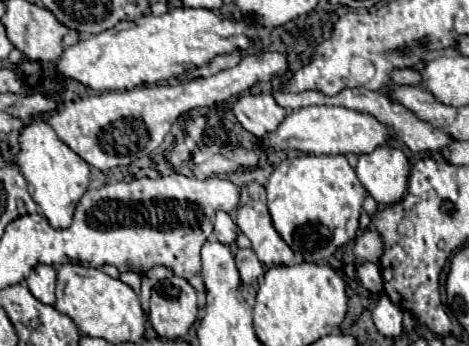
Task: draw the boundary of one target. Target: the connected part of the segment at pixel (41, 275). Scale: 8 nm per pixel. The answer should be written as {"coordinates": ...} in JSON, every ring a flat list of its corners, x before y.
{"coordinates":[[38,265,32,269,26,279,30,293,42,301,44,305,54,305,54,289,56,289,56,269,50,265]]}

